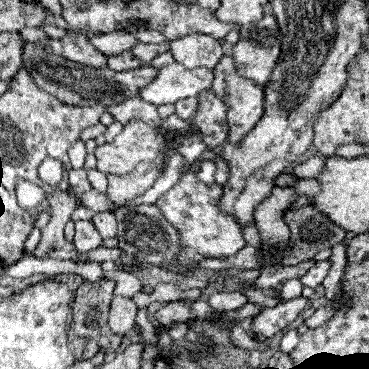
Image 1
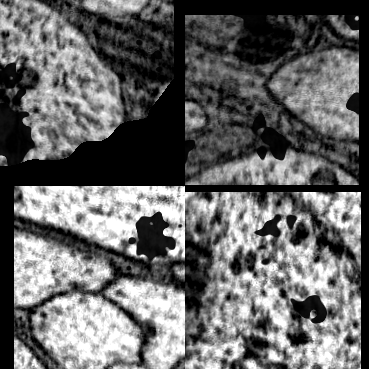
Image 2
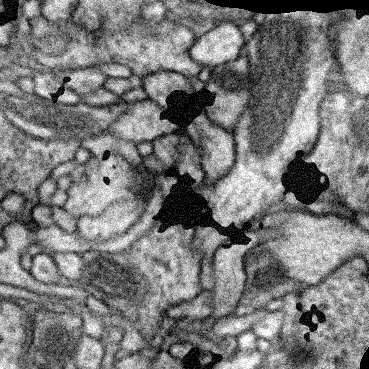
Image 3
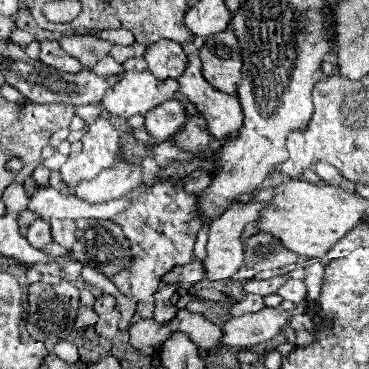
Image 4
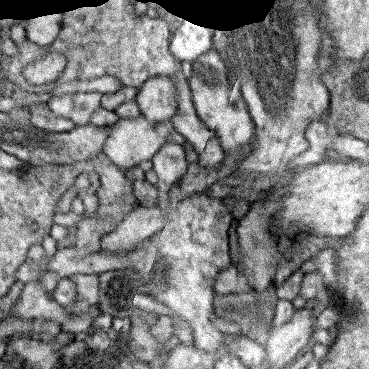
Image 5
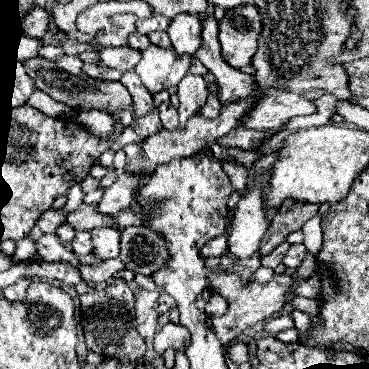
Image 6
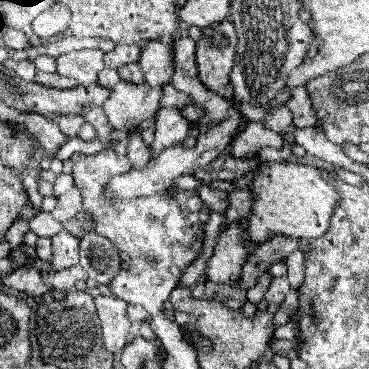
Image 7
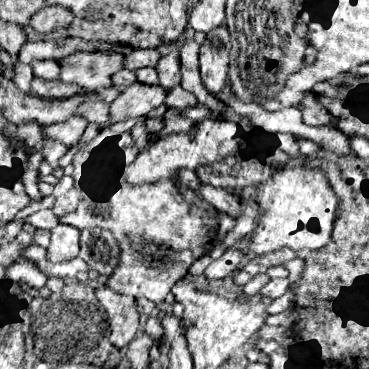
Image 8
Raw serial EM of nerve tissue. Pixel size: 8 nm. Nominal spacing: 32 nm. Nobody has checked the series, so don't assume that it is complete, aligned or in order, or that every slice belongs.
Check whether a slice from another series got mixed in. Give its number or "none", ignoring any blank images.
2

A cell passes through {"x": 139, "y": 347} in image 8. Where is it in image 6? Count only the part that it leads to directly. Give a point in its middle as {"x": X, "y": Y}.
{"x": 173, "y": 336}

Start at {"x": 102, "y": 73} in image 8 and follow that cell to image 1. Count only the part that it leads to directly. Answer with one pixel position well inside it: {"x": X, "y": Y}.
{"x": 111, "y": 44}

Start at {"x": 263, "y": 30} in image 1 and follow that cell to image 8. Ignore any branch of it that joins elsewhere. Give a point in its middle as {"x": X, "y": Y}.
{"x": 215, "y": 53}

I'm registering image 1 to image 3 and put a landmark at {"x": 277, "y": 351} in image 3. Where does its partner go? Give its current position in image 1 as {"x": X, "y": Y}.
{"x": 318, "y": 297}

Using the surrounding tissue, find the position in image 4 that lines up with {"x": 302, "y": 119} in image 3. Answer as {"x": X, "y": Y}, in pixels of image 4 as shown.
{"x": 298, "y": 96}

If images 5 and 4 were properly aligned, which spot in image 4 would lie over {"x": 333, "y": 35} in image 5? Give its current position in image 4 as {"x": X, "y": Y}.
{"x": 333, "y": 50}

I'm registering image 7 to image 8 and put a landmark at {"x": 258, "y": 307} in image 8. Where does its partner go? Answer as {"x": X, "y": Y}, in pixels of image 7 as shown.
{"x": 264, "y": 317}

